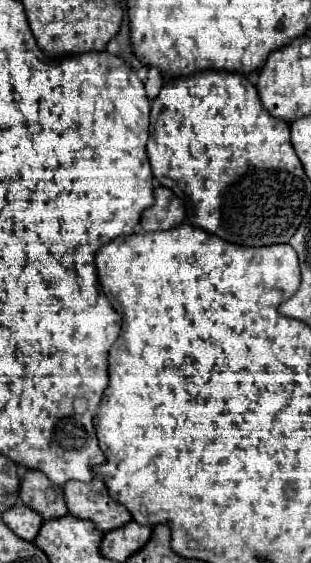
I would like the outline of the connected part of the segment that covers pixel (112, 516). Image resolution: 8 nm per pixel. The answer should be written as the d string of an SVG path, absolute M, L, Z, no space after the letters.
M93 478L89 484L71 480L63 486L63 492L69 514L95 522L101 532L109 532L131 522L131 514L109 496L101 478Z

